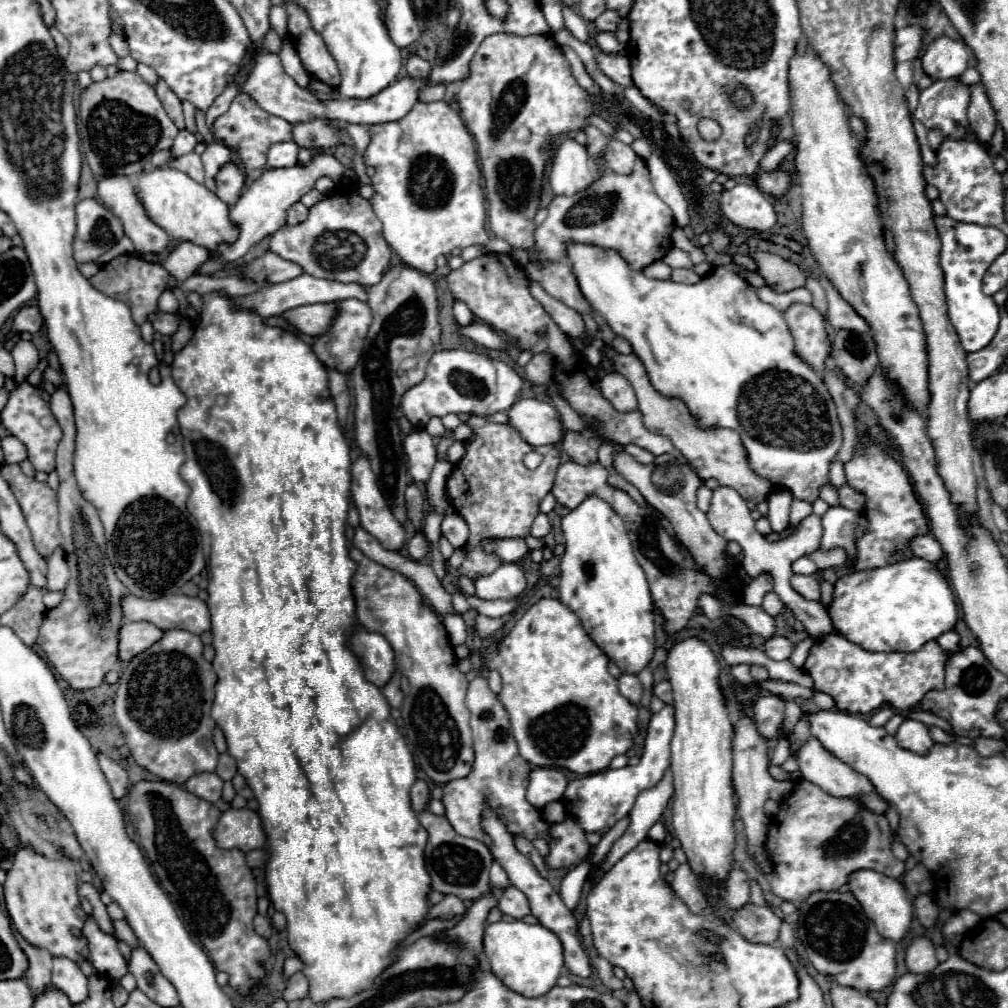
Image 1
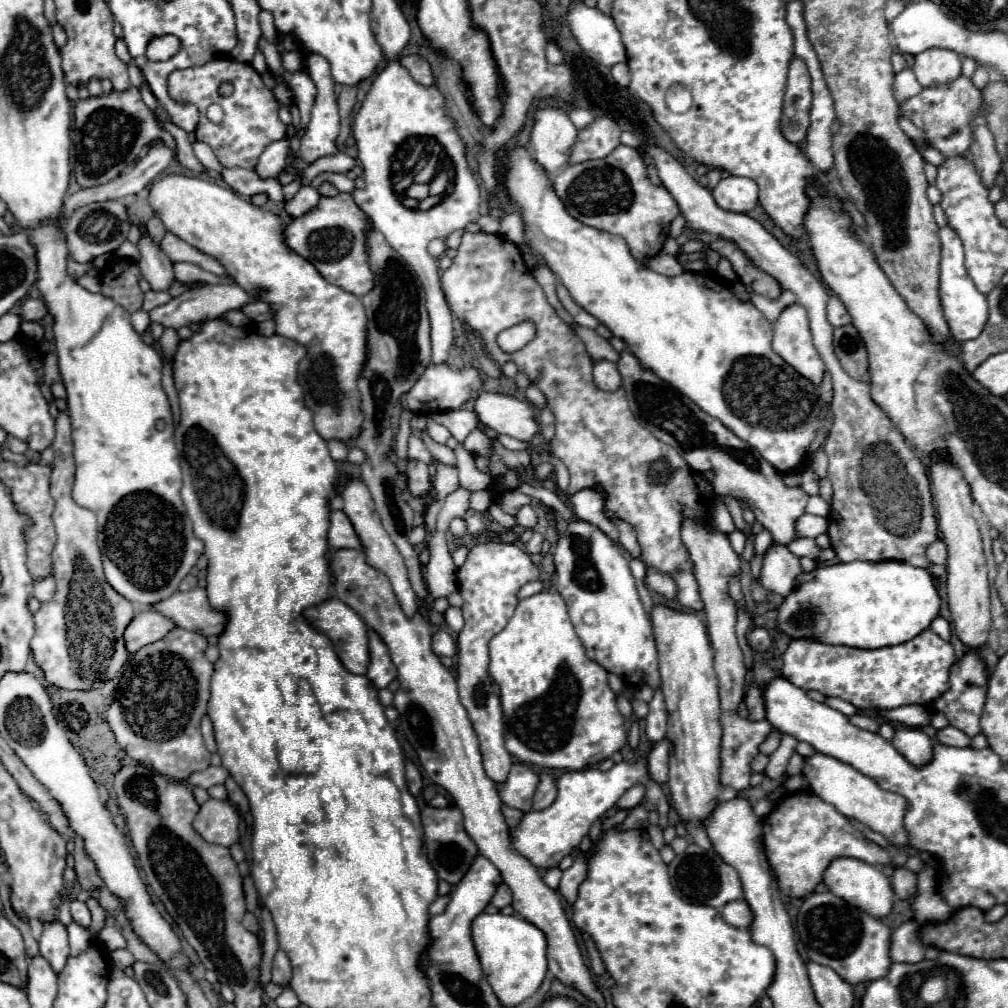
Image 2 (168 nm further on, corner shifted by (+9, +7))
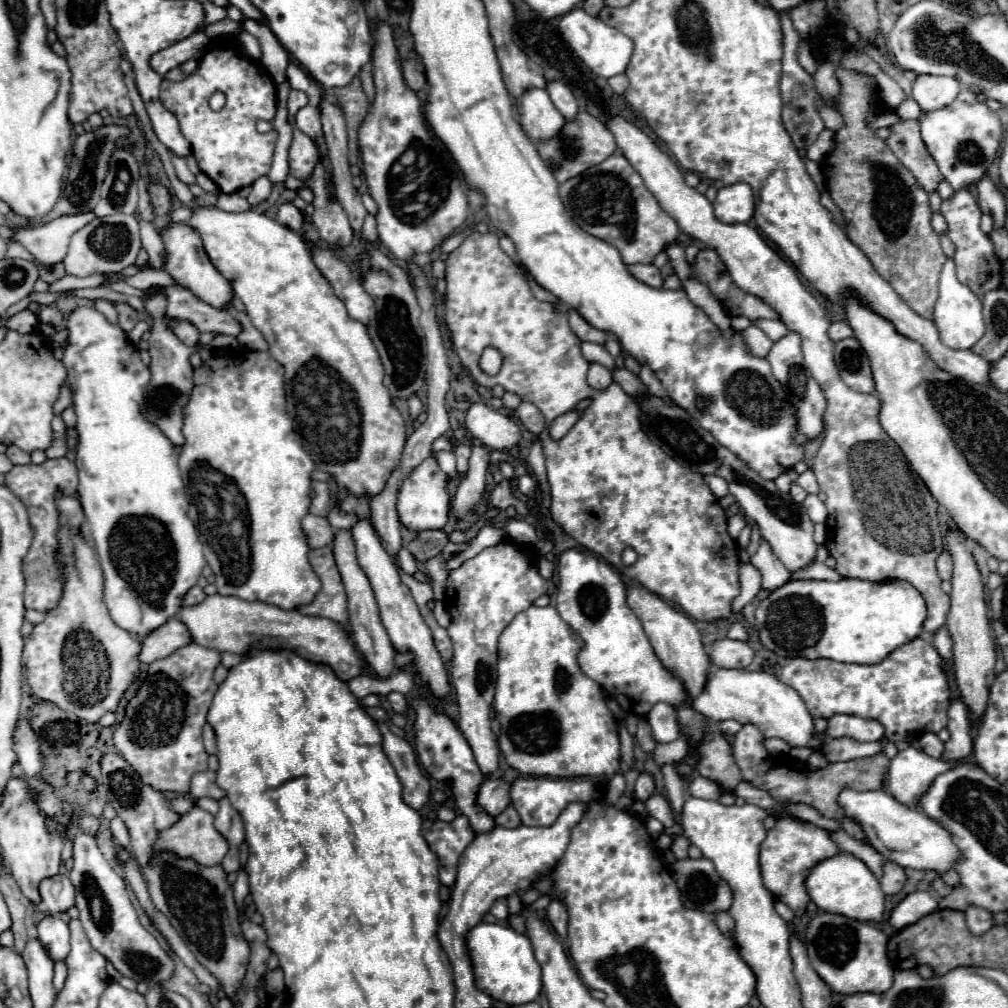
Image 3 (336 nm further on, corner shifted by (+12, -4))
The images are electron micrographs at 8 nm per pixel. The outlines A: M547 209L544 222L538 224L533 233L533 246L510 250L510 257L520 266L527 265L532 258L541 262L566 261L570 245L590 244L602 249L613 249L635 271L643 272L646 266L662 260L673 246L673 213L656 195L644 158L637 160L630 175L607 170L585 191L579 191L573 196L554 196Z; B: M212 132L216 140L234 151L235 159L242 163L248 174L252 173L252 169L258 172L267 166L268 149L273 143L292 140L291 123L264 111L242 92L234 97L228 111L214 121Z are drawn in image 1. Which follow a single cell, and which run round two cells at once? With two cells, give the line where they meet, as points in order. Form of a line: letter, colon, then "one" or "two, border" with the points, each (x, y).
A: one
B: one

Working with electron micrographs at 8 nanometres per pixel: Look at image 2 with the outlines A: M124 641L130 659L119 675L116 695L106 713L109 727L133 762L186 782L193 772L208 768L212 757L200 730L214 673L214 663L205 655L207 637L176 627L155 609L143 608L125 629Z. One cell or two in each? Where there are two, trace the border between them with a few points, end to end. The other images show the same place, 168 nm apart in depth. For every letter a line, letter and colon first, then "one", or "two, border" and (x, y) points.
A: two, border (176, 627), (171, 629), (161, 639), (144, 645), (130, 655)

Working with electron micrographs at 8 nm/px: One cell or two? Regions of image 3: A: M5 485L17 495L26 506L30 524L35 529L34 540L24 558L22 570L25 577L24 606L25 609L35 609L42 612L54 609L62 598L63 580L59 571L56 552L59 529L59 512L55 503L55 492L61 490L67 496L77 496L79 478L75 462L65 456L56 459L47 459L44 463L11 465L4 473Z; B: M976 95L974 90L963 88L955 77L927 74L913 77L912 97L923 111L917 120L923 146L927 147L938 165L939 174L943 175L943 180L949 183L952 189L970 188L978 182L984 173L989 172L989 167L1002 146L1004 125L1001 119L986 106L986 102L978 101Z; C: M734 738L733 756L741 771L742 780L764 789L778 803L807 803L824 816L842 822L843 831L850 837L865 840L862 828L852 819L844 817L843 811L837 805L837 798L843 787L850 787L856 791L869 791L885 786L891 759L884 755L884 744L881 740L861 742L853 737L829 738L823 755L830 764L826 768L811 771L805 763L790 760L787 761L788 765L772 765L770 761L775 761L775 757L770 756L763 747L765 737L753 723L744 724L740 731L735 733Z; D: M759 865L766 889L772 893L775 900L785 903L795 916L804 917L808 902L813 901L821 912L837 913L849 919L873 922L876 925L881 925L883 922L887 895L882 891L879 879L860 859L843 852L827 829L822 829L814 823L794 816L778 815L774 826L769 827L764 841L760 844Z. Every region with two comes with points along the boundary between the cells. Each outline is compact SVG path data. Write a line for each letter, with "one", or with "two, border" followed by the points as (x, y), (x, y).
A: one
B: two, border (963, 88), (945, 106), (923, 112)
C: two, border (882, 752), (873, 756), (830, 762)
D: two, border (843, 852), (820, 860), (809, 871), (805, 878), (805, 888), (811, 900)

